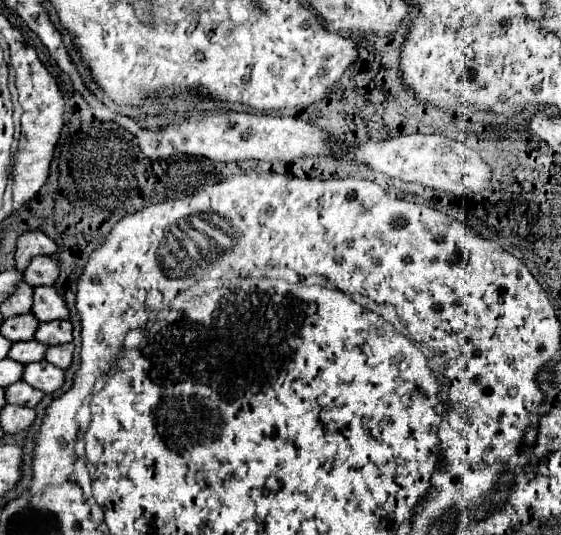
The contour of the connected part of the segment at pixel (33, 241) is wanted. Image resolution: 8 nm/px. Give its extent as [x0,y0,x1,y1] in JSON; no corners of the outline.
[16,232,58,270]

